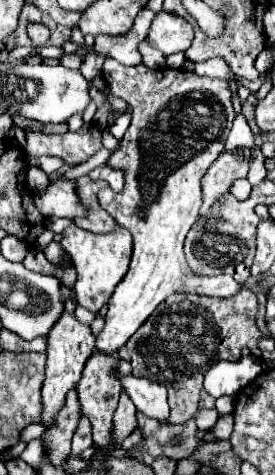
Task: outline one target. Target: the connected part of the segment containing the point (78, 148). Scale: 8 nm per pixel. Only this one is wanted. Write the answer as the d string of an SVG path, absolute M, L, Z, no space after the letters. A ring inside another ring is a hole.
M84 124L80 130L63 135L28 130L26 142L26 154L59 157L67 165L82 164L102 148L102 136L96 124Z

